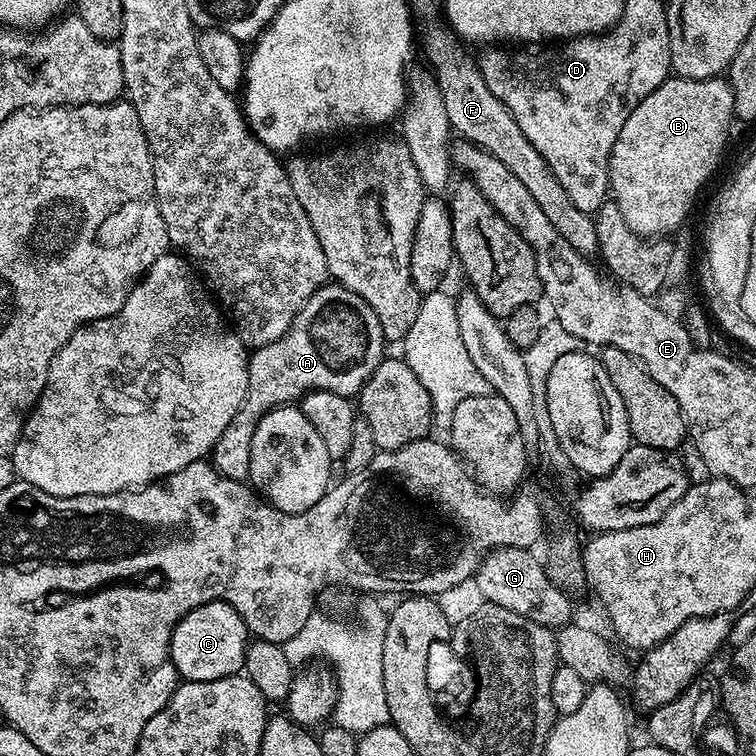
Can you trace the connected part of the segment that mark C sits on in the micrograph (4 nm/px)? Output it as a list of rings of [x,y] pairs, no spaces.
[[[211,600],[190,610],[174,626],[170,654],[177,677],[187,682],[210,682],[237,675],[244,667],[244,655],[250,643],[248,621],[243,620],[226,602]]]

